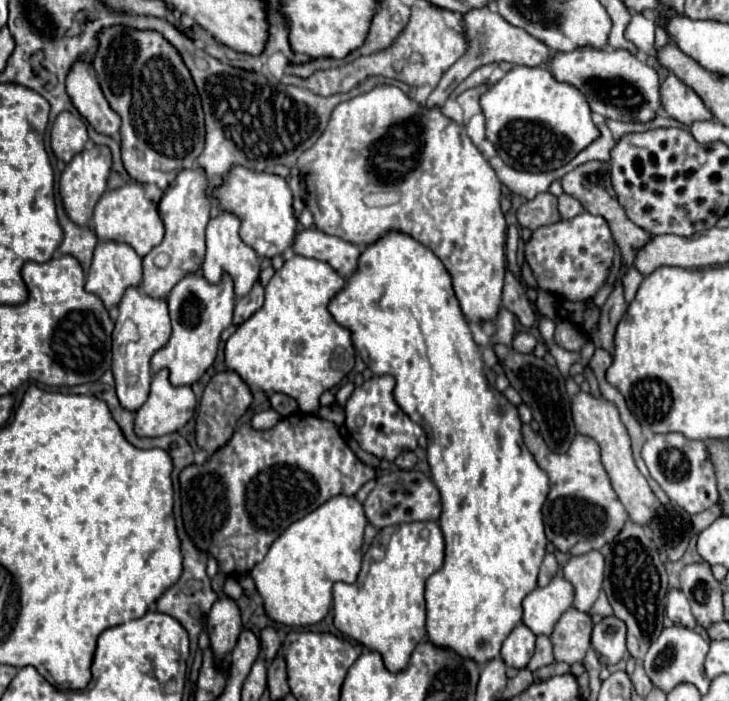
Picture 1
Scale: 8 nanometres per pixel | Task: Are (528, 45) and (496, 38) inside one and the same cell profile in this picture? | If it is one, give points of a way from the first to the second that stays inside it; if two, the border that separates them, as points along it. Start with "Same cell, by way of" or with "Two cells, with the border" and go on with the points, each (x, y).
Same cell, by way of (512, 43)

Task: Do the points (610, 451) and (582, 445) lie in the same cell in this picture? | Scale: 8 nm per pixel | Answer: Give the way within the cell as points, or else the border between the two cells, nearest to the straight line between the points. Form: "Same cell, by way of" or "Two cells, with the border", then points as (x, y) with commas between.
Two cells, with the border (578, 433), (590, 436), (599, 445), (601, 462), (609, 475), (613, 490), (617, 493), (621, 504), (627, 509), (628, 519)

